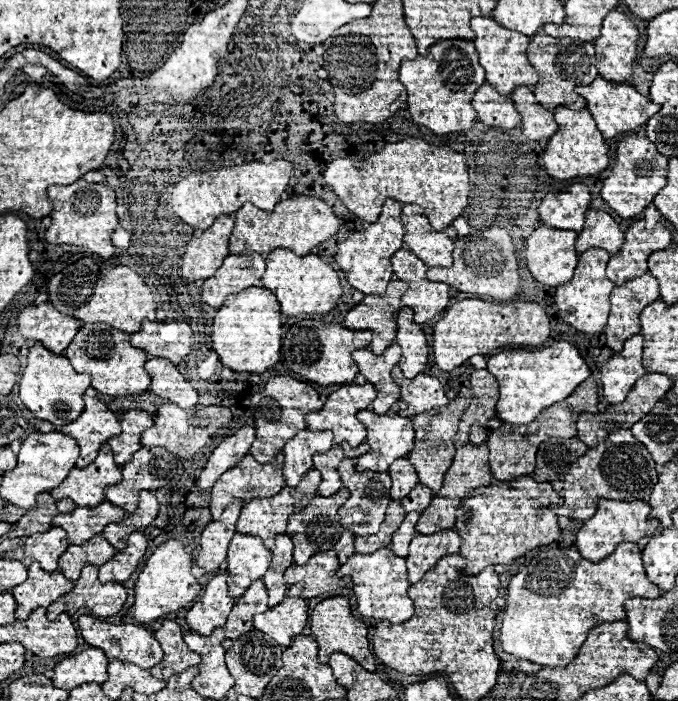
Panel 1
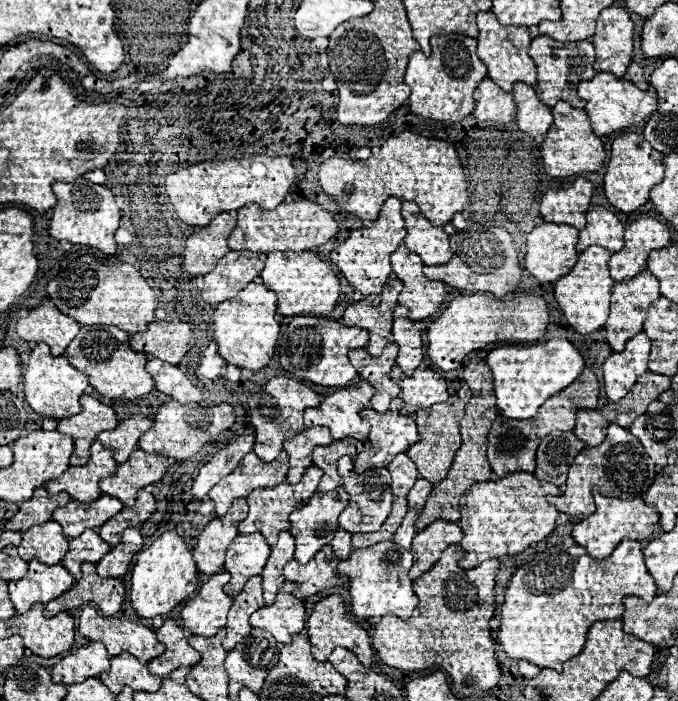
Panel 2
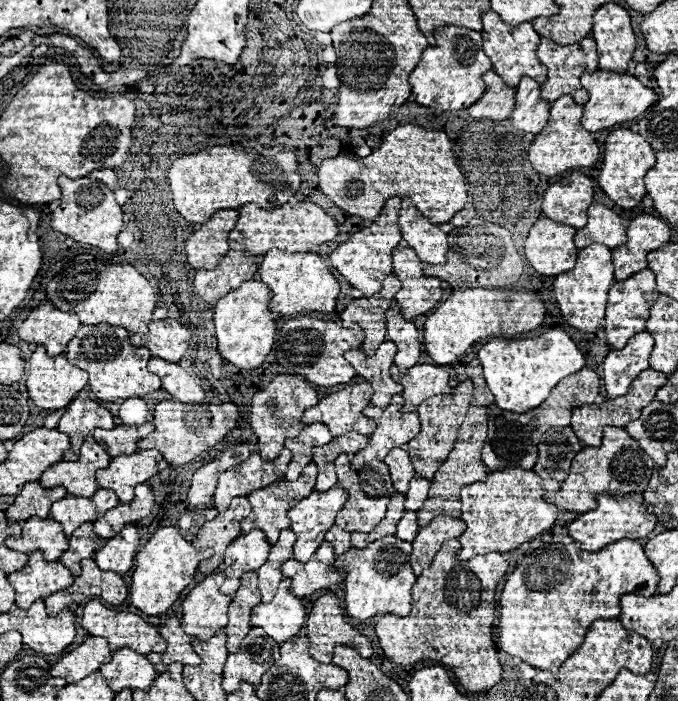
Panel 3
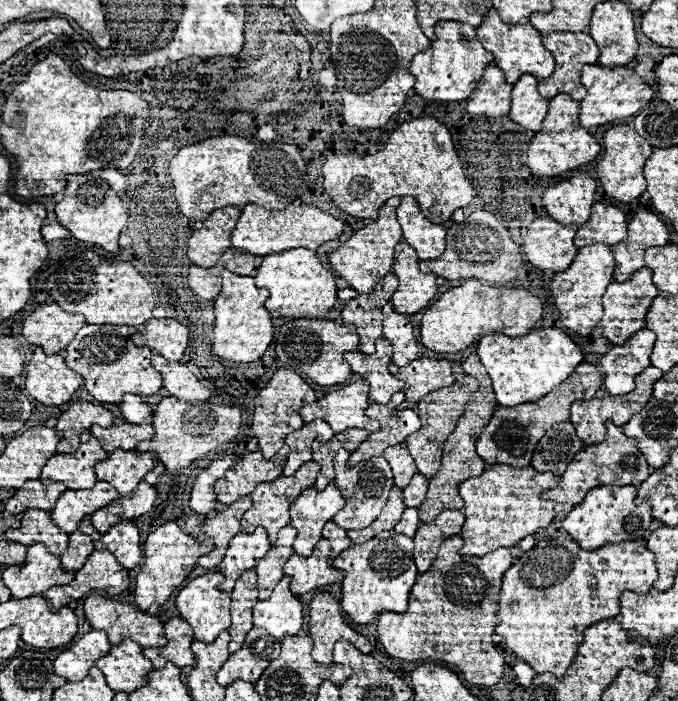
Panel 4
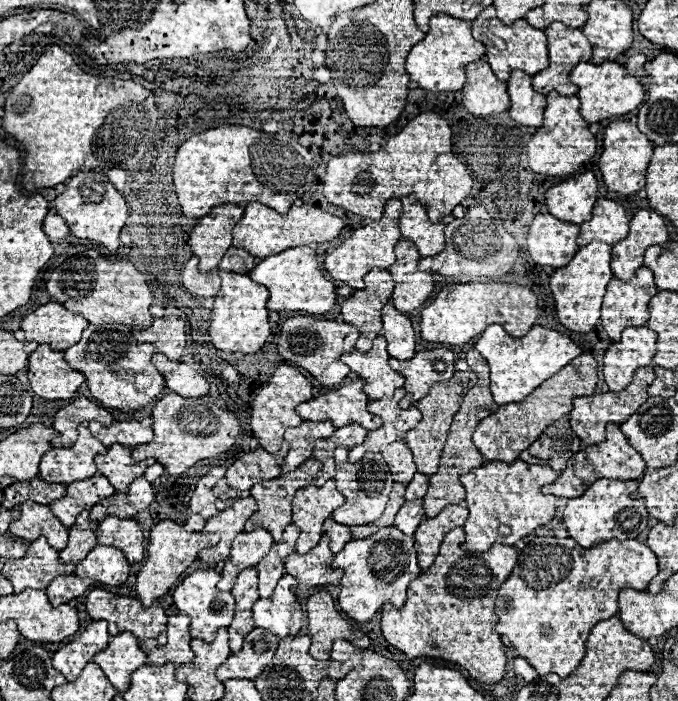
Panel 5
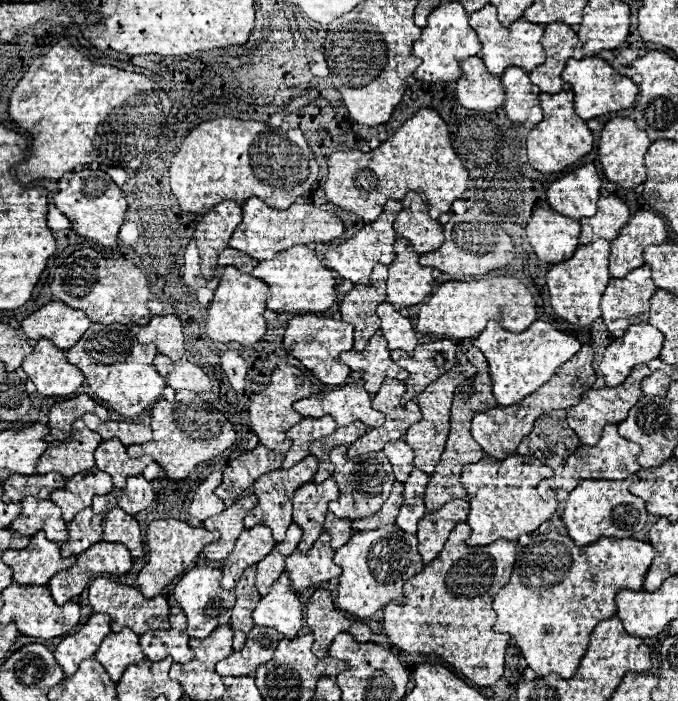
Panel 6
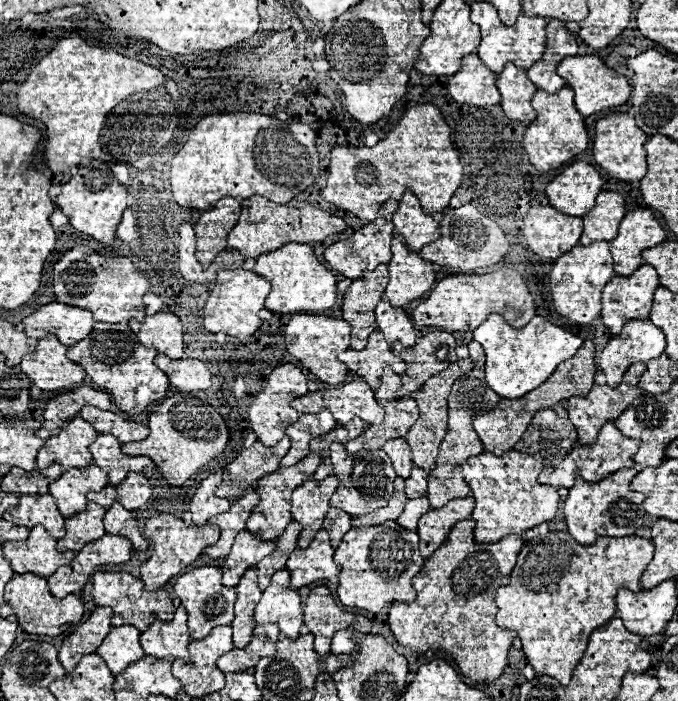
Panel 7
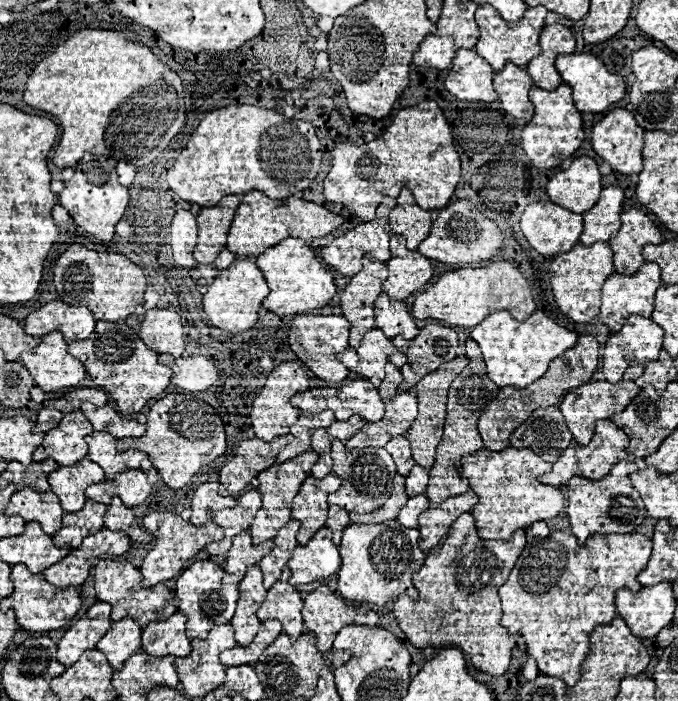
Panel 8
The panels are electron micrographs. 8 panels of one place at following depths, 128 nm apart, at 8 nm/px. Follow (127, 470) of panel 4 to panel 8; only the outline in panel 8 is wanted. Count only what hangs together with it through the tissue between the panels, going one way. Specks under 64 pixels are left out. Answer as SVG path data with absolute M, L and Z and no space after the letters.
M92 432L86 436L86 442L90 446L88 460L100 464L106 472L106 480L112 480L116 474L140 468L140 462L148 458L144 452L118 452L116 450L116 438L108 432Z

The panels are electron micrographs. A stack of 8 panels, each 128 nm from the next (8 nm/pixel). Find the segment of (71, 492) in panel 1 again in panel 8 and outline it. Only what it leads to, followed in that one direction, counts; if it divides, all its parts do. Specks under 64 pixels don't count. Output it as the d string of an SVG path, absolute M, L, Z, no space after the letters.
M82 412L66 414L56 430L46 432L44 442L34 452L34 462L52 458L58 462L58 466L72 466L84 460L88 454L84 436L90 436L92 432L92 424L88 424Z

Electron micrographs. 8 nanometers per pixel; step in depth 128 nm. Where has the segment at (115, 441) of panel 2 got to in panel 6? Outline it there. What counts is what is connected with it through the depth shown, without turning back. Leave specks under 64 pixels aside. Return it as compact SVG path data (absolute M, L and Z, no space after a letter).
M84 414L82 420L86 422L86 426L94 432L98 432L102 436L102 440L112 440L118 438L124 446L130 444L144 444L152 440L152 428L146 424L136 424L136 422L104 422L94 414Z

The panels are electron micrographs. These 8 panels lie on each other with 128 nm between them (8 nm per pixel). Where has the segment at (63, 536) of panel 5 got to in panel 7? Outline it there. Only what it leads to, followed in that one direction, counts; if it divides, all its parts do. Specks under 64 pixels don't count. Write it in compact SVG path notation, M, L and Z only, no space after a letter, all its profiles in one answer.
M50 494L44 496L20 496L20 504L4 514L4 520L16 524L16 526L26 526L34 528L36 524L42 524L46 532L52 538L60 538L66 534L64 528L64 518L60 516L54 498Z

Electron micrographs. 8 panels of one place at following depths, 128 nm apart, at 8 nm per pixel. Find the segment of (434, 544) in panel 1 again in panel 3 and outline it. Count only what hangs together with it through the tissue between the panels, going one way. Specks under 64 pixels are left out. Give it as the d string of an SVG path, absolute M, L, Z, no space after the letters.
M436 516L426 528L422 528L418 532L418 536L414 538L412 546L412 556L410 556L410 564L416 576L422 574L422 570L426 570L432 562L432 558L436 556L436 552L440 550L440 546L444 542L448 542L450 538L460 538L464 534L464 522L452 516Z

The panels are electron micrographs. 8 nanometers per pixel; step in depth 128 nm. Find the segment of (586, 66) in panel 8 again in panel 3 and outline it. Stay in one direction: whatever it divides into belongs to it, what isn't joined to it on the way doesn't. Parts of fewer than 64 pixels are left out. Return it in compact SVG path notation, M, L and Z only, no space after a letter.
M602 70L588 72L580 78L580 86L584 90L588 90L588 94L590 94L588 102L584 104L584 116L582 116L582 126L588 132L600 132L600 130L612 128L616 124L636 120L642 112L646 112L658 100L654 90L642 86L634 76L628 76L628 74L602 72Z

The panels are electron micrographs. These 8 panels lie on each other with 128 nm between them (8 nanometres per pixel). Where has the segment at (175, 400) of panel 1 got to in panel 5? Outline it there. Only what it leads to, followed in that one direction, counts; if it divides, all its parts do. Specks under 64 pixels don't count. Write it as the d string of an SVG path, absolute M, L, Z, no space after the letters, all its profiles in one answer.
M161 353L153 355L152 363L166 378L166 386L182 398L202 398L208 394L208 382L188 364L172 361Z

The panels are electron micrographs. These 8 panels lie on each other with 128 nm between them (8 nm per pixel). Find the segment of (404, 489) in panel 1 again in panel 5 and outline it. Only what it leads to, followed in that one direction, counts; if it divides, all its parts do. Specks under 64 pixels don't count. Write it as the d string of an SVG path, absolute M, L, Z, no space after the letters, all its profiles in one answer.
M404 442L388 444L382 450L382 456L390 466L394 482L408 484L408 480L412 480L412 476L416 474L416 464L414 464L412 454L410 454L410 450L408 450L408 446Z

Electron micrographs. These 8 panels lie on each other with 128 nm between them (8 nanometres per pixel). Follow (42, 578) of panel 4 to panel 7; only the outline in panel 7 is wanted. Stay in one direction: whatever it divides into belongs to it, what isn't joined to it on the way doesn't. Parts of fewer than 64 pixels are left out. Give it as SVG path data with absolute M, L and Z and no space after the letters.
M34 526L30 538L24 542L4 542L4 556L10 560L16 574L36 574L40 578L52 576L60 566L68 566L76 552L58 552L56 540L48 536L44 526Z

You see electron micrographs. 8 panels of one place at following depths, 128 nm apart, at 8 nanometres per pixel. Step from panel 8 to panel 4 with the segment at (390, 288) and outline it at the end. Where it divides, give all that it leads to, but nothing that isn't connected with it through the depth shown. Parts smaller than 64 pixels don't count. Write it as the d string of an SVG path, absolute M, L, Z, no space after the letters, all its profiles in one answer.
M400 242L394 250L394 274L400 280L398 290L392 296L394 310L400 314L416 314L430 304L438 292L436 276L418 270L418 256L412 246Z

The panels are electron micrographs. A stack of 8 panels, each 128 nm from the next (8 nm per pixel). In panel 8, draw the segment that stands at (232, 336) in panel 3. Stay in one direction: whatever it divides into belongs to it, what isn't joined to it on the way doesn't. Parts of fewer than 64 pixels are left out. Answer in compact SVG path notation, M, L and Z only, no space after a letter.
M236 260L226 270L218 272L218 276L208 286L208 292L204 294L204 312L208 316L210 326L216 326L232 334L240 334L254 328L258 320L258 310L268 292L268 284L258 266L250 260Z

